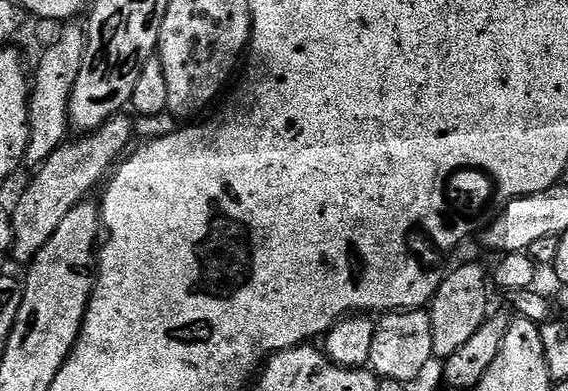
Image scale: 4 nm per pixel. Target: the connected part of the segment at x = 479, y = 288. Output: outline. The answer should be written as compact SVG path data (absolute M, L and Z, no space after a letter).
M463 263L460 267L452 266L443 276L443 283L437 289L437 293L431 298L429 314L433 325L433 356L436 360L445 361L487 319L489 308L487 308L487 283L489 287L489 271L479 263Z

